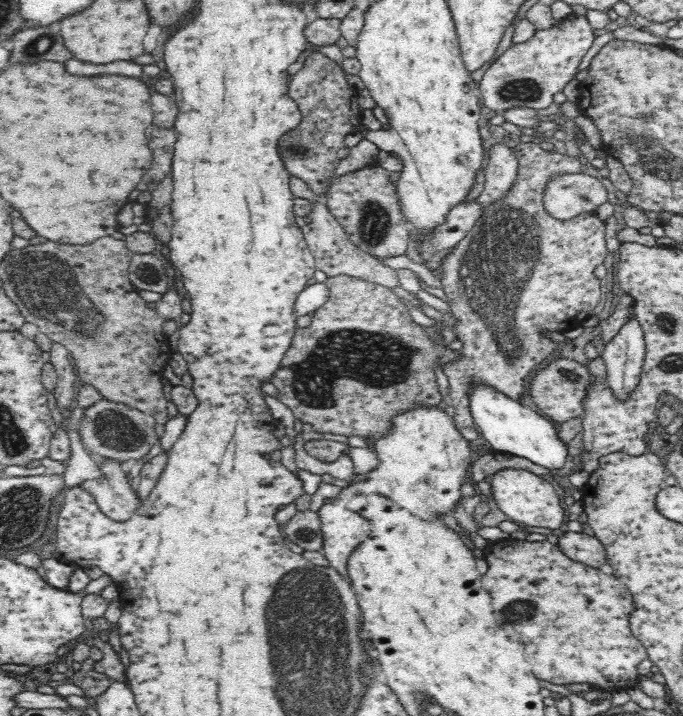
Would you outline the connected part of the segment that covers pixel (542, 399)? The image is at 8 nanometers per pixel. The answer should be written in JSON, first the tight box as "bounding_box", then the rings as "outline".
{"bounding_box":[528,358,590,426],"outline":[[[558,358],[539,370],[531,379],[528,394],[534,404],[557,426],[562,422],[583,416],[582,398],[586,396],[586,388],[590,384],[590,374],[586,366],[577,361]]]}

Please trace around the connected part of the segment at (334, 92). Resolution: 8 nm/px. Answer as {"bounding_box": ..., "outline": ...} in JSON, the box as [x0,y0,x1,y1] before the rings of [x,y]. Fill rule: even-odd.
{"bounding_box":[278,50,362,196],"outline":[[[314,50],[306,58],[303,68],[296,74],[290,75],[289,78],[288,93],[297,104],[302,120],[294,130],[289,130],[278,140],[278,150],[282,152],[282,163],[291,176],[306,182],[316,196],[325,196],[328,186],[335,176],[334,171],[340,162],[338,150],[345,147],[345,136],[356,134],[362,126],[361,108],[357,105],[358,90],[354,85],[347,82],[343,66],[334,62],[334,60],[330,60],[324,54],[320,54],[317,50]]]}

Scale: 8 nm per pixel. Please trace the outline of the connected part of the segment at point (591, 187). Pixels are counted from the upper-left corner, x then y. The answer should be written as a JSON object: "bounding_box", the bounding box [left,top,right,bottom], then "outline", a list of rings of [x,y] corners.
{"bounding_box":[542,172,608,221],"outline":[[[580,172],[552,176],[546,182],[542,200],[546,212],[567,221],[582,213],[593,213],[608,200],[608,192],[597,177]]]}

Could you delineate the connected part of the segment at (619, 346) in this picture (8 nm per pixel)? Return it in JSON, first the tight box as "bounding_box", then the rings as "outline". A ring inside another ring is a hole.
{"bounding_box":[600,309,645,400],"outline":[[[633,309],[618,334],[604,345],[600,356],[606,365],[608,384],[620,400],[626,400],[626,396],[638,386],[644,356],[645,336]]]}

